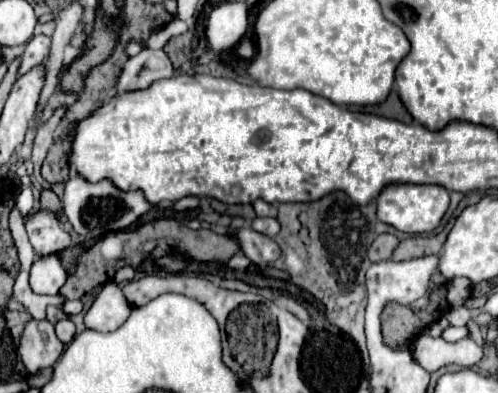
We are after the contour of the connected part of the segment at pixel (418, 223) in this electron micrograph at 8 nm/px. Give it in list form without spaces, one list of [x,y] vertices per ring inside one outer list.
[[[393,183],[377,197],[377,219],[403,233],[433,231],[449,207],[449,191],[441,185],[409,185]]]

